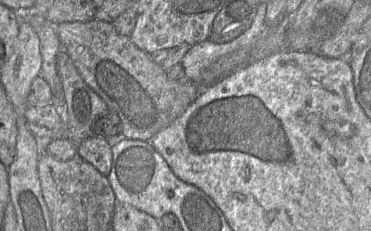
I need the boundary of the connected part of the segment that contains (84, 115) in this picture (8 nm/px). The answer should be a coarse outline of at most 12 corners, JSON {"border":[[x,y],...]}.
{"border":[[61,49],[66,139],[82,143],[109,110]]}

